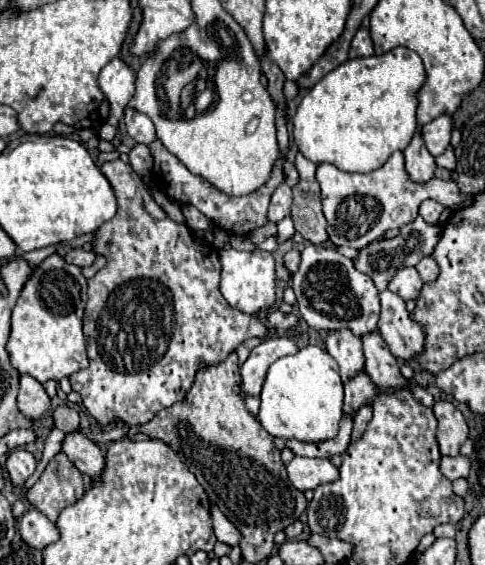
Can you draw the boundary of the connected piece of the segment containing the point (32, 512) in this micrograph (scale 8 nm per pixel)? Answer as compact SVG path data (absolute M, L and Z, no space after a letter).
M28 509L18 519L18 531L20 531L22 539L34 549L44 549L50 543L56 543L60 537L56 525L52 521L48 521L48 517L36 509Z

